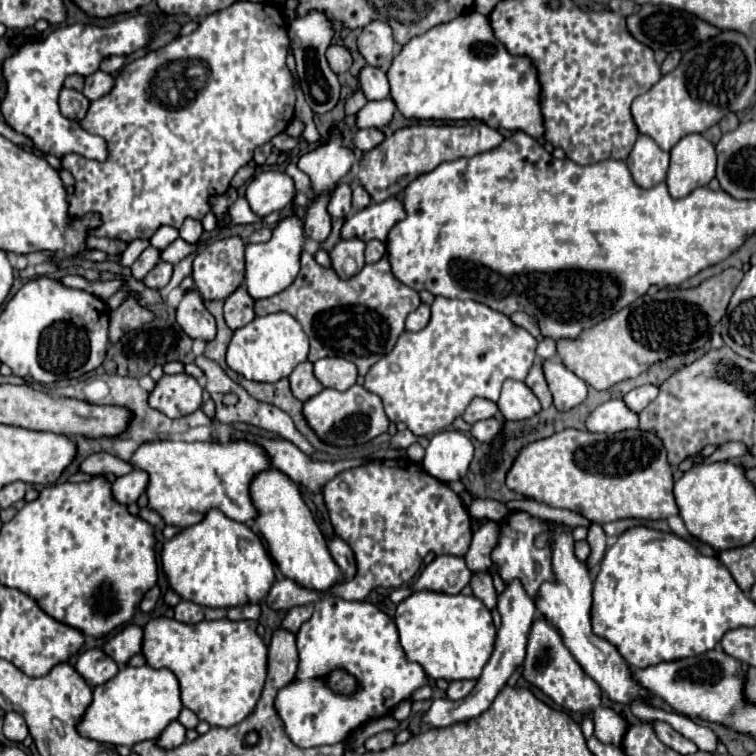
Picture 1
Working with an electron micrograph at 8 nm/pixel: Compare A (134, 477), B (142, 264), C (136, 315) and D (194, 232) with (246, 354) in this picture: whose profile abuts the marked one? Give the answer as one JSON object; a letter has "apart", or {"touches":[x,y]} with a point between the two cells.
{"A":"apart","B":"apart","C":"apart","D":"apart"}

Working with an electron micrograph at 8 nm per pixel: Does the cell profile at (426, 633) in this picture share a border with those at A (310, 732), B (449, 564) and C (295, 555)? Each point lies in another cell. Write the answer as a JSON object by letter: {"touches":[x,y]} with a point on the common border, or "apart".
{"A":{"touches":[403,650]},"B":{"touches":[435,591]},"C":"apart"}

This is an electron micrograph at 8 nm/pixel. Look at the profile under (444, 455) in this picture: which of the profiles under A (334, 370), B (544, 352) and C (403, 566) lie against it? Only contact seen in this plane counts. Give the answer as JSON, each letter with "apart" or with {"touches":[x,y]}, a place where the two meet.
{"A":"apart","B":"apart","C":{"touches":[432,475]}}

